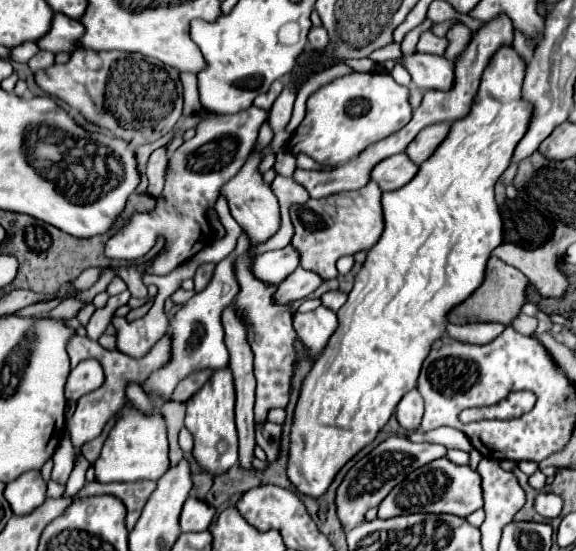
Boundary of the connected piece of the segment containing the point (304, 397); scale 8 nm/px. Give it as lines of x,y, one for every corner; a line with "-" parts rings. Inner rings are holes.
503,45
485,67
469,113
451,123
449,135
433,157
419,167
413,181
397,191
383,193
385,229
377,245
367,251
367,259
355,275
355,287
347,303
337,311
337,331
331,335
325,353
317,357
299,389
287,461
287,477
295,491
307,497
321,497
339,469
377,437
377,431
389,421
401,397
417,385
421,363
431,343
445,335
449,309
465,301
465,297
481,285
487,259
503,241
503,225
493,187
499,175
509,167
517,141
521,141
533,117
531,103
521,95
525,69
525,59
513,45

